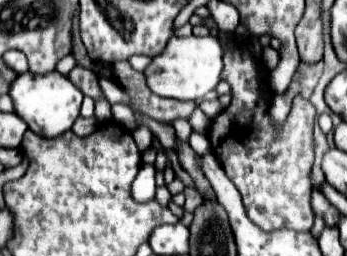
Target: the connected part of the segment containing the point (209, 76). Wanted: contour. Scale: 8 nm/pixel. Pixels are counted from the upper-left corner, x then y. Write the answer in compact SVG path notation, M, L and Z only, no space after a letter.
M171 36L165 52L153 58L151 64L145 68L149 88L163 98L177 98L177 100L201 100L207 92L215 90L221 82L223 72L223 46L215 36L189 36L179 38Z

